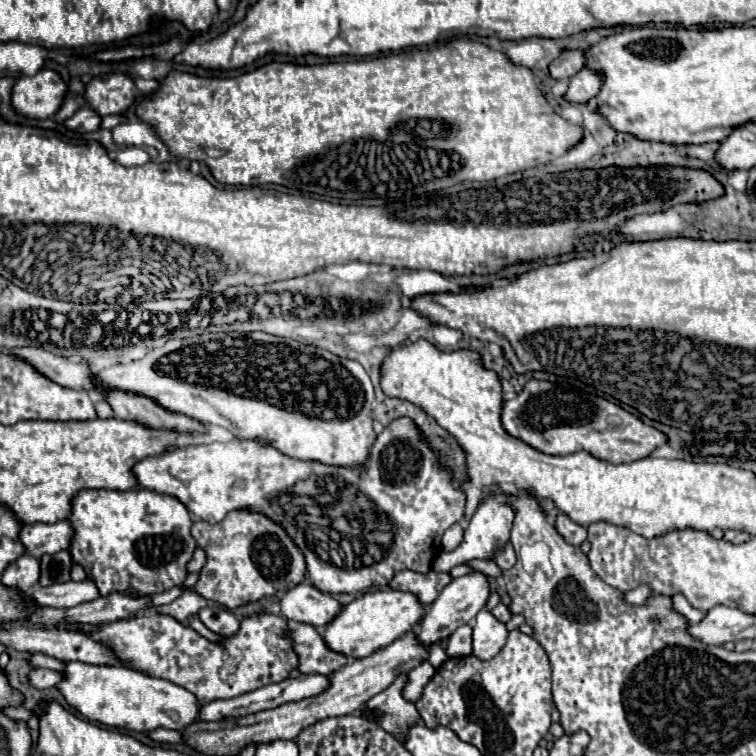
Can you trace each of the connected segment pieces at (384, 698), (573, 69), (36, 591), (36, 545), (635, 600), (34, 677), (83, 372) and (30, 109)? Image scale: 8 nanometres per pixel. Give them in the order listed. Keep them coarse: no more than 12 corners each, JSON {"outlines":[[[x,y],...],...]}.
{"outlines":[[[408,674],[370,698],[366,708],[382,708],[380,726],[390,734],[420,720],[416,706],[402,696]],[[580,50],[562,52],[550,66],[554,80],[572,78],[584,68]],[[84,582],[36,586],[28,594],[38,606],[72,608],[98,598]],[[66,520],[30,524],[20,542],[34,558],[66,550]],[[644,582],[626,592],[628,604],[642,604],[650,596],[650,586]],[[32,670],[30,682],[36,688],[50,688],[64,680],[62,672]],[[14,348],[12,356],[64,388],[94,390],[88,364],[72,364],[42,348]],[[52,70],[22,76],[12,108],[32,120],[54,116],[66,82]]]}

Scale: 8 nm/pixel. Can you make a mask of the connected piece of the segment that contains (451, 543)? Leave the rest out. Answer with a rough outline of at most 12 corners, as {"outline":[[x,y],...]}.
{"outline":[[450,526],[442,536],[442,548],[454,550],[462,542],[464,528]]}

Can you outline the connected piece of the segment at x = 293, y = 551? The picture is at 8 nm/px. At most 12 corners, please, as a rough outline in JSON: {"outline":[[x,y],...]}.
{"outline":[[250,508],[194,522],[194,592],[230,610],[306,580],[280,522]]}

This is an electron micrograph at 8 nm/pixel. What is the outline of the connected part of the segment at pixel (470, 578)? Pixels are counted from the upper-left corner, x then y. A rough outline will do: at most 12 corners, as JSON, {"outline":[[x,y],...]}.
{"outline":[[486,576],[452,580],[418,624],[422,646],[448,646],[486,604]]}

